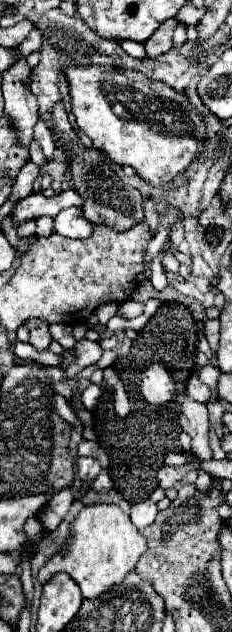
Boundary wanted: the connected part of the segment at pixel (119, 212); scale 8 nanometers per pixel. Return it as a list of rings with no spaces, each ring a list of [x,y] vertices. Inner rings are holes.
[[[59,100],[51,110],[49,110],[49,122],[53,124],[53,138],[55,144],[65,152],[65,158],[69,162],[69,172],[71,172],[71,188],[81,194],[83,198],[83,216],[95,224],[109,224],[117,230],[127,230],[133,224],[143,220],[143,198],[137,188],[123,184],[123,180],[117,176],[117,172],[109,166],[109,160],[103,152],[97,148],[87,148],[81,144],[77,132],[73,130],[69,116],[65,112],[63,102]]]

